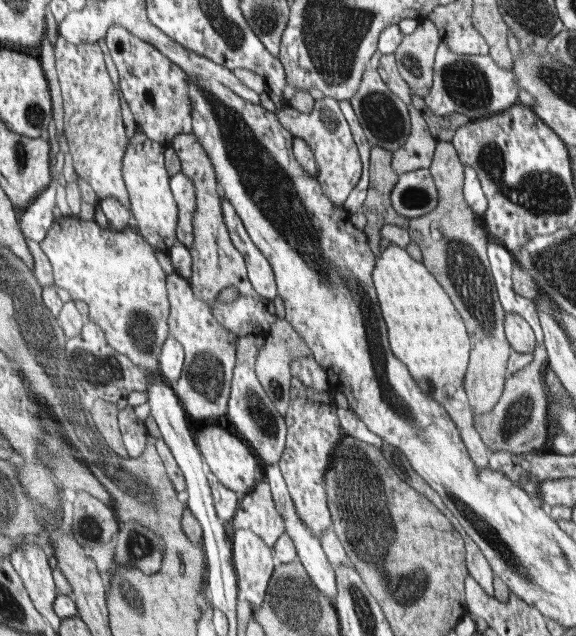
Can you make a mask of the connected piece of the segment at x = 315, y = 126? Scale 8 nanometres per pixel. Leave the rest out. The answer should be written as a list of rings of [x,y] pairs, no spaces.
[[[329,97],[318,99],[314,102],[314,109],[310,114],[298,112],[298,109],[289,104],[286,104],[281,111],[276,109],[274,114],[295,137],[302,138],[313,148],[320,170],[318,181],[326,195],[335,204],[345,203],[350,192],[358,186],[363,172],[361,168],[365,165],[359,160],[357,142],[351,132],[350,123],[342,114],[338,100]]]

